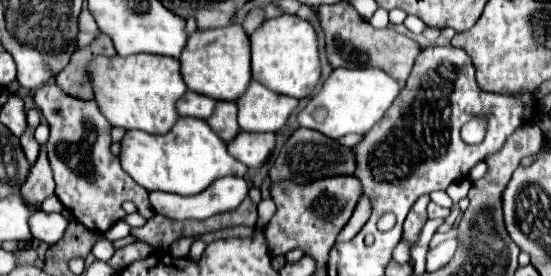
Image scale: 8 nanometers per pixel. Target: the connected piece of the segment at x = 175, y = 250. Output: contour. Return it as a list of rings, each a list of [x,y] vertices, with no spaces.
[[[178,238],[172,246],[170,246],[170,254],[174,258],[186,258],[188,252],[190,252],[190,246],[192,246],[192,238]]]

